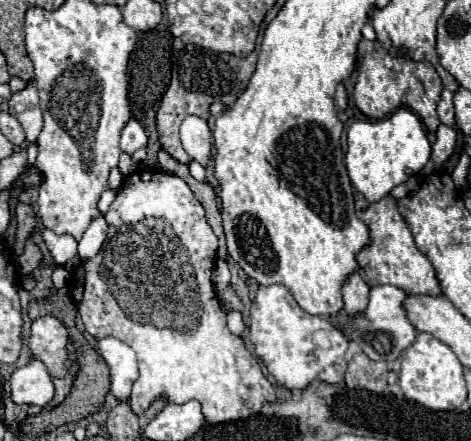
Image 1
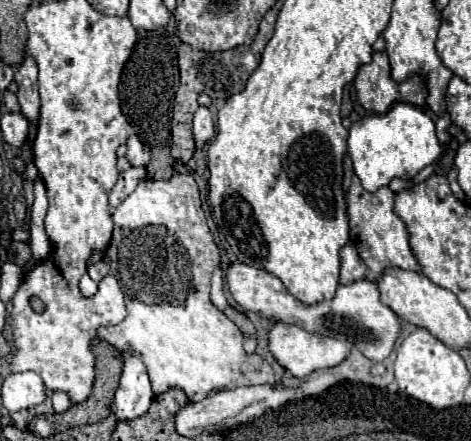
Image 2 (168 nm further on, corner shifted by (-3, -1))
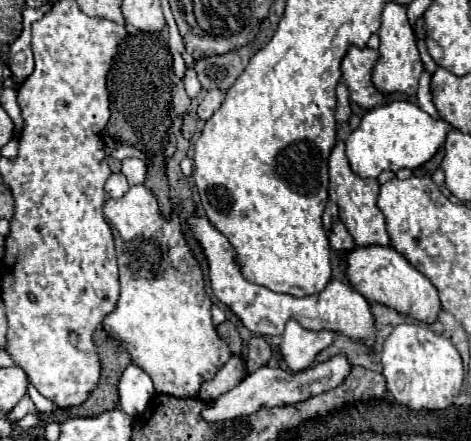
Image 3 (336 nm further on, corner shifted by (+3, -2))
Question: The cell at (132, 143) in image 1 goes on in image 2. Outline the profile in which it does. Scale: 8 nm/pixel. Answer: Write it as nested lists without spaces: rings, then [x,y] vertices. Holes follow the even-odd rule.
[[[132,135],[126,141],[126,159],[132,165],[148,165],[148,161],[150,161],[150,149],[136,135]]]

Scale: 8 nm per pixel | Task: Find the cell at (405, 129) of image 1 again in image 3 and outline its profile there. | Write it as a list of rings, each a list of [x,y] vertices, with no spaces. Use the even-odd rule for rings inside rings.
[[[394,100],[384,106],[372,108],[346,140],[346,156],[352,170],[362,178],[378,178],[380,172],[400,168],[418,168],[428,162],[444,144],[450,126],[442,118],[432,118],[418,104]]]

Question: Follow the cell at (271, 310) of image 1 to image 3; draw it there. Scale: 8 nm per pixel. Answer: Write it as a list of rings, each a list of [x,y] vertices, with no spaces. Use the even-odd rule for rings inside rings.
[[[290,320],[286,324],[286,330],[282,334],[282,346],[280,352],[292,372],[300,372],[308,368],[316,354],[322,352],[326,346],[330,346],[334,340],[334,332],[330,330],[306,330],[296,320]]]

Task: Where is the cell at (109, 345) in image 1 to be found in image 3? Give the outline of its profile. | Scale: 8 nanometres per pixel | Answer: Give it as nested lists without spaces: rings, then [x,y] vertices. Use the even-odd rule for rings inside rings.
[[[130,364],[120,378],[120,408],[130,416],[138,416],[146,410],[152,396],[154,386],[150,376],[142,368]]]

